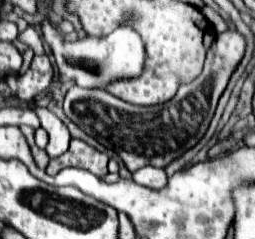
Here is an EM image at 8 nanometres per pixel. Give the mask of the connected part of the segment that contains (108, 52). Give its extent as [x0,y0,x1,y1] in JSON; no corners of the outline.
[42,17,146,89]

